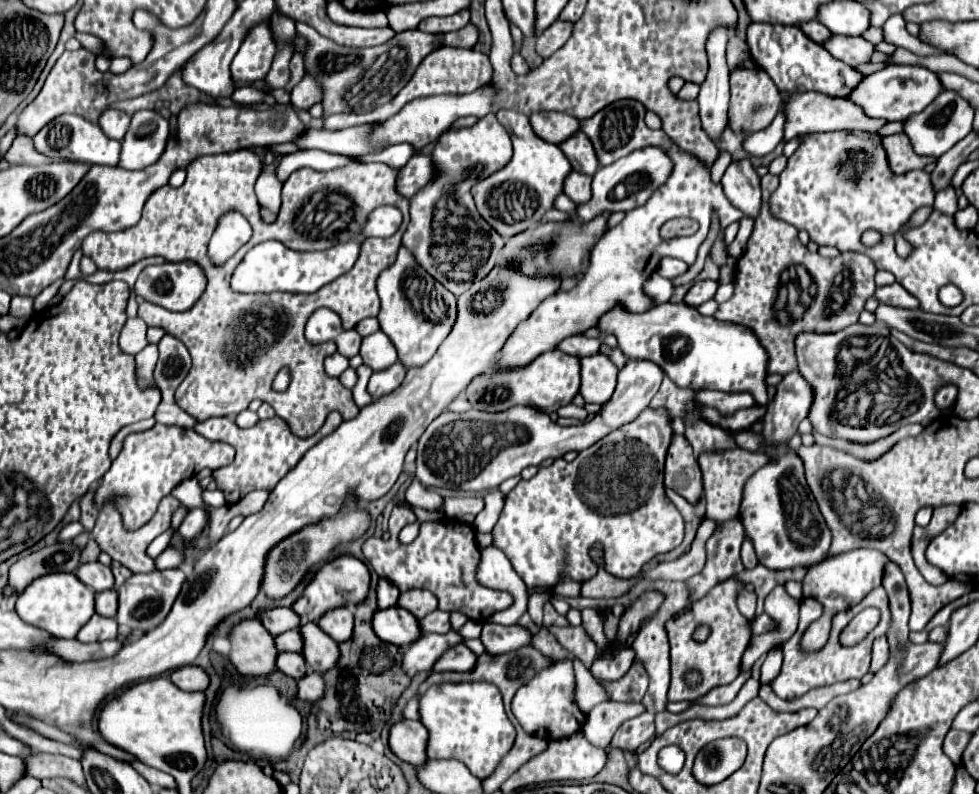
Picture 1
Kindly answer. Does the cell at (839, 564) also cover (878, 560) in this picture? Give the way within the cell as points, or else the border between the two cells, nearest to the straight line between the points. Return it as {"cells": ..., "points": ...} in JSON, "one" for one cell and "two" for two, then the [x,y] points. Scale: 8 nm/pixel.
{"cells":"one","points":[[862,565]]}

